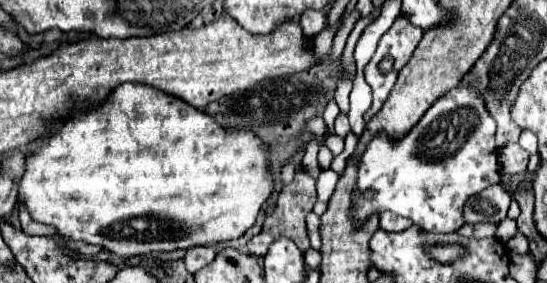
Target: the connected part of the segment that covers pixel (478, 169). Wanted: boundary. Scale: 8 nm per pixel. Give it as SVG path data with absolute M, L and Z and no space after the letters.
M458 85L452 91L448 91L444 97L440 97L410 129L404 137L392 139L384 131L376 133L366 149L356 159L358 167L358 179L352 191L352 209L350 219L354 229L360 229L374 213L392 211L396 215L402 215L410 221L414 221L418 227L430 231L430 233L452 233L458 231L464 225L462 209L466 201L478 191L498 185L502 175L498 175L498 157L496 157L496 145L494 145L494 133L496 133L496 121L490 117L490 113L484 107L482 93L474 87Z

